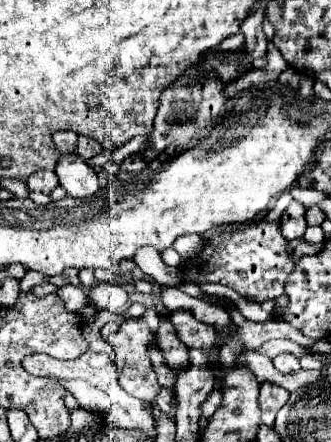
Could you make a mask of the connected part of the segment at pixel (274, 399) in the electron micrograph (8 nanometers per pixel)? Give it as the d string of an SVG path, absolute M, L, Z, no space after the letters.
M261 383L261 395L259 395L259 405L261 405L261 411L263 411L263 423L265 425L273 425L275 421L275 415L277 411L285 405L287 397L289 397L289 391L275 385L275 383Z

